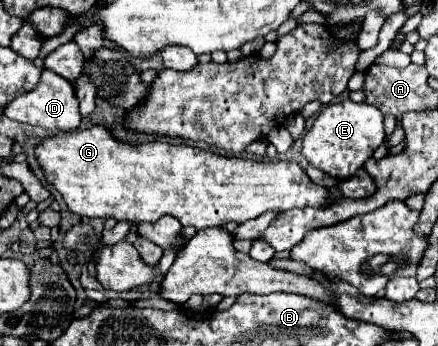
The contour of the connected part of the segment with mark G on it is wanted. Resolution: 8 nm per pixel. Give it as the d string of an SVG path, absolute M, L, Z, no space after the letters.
M93 125L89 129L77 129L77 131L69 131L69 133L57 133L57 135L49 135L45 137L37 147L35 147L35 157L37 157L37 163L39 167L43 169L47 181L61 193L61 197L65 199L69 211L81 215L81 217L115 217L117 221L131 221L131 223L141 223L141 221L157 221L161 219L163 215L173 215L181 221L181 225L193 225L197 229L205 229L205 227L219 227L219 225L225 225L229 221L235 221L235 223L245 223L249 219L255 219L259 217L261 213L265 211L287 211L287 209L293 209L293 207L321 207L323 203L327 203L327 189L321 187L321 185L315 185L307 173L299 167L297 161L253 161L253 159L241 159L241 157L223 157L223 155L217 155L213 151L205 151L205 149L197 149L197 147L191 147L191 145L171 145L171 143L165 143L165 141L149 141L149 143L141 143L141 145L129 145L129 143L123 143L119 139L113 137L113 133L109 131L109 127L103 127L103 125Z

